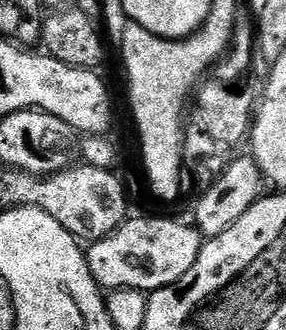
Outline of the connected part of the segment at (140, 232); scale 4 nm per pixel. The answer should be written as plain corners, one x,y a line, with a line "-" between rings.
128,218
111,235
96,239
86,248
87,264
100,288
108,292
122,287
150,293
173,285
197,261
201,236
194,226
186,227
175,219

